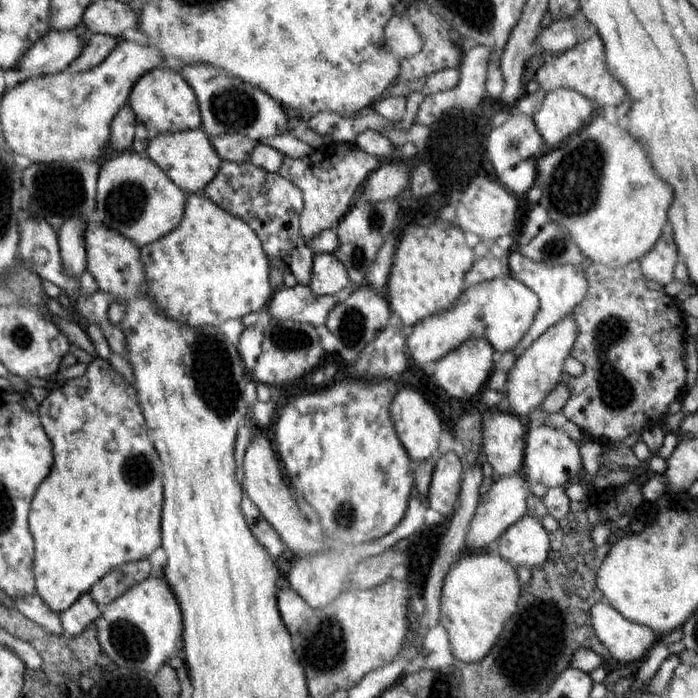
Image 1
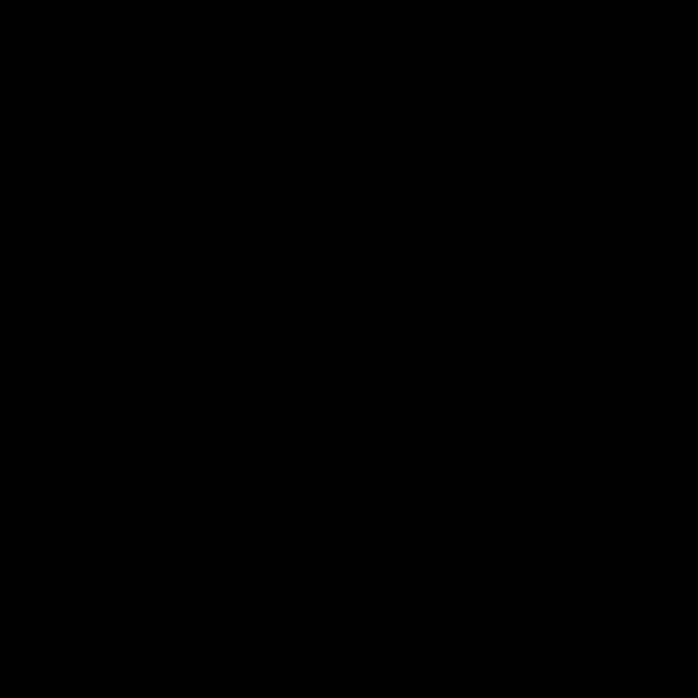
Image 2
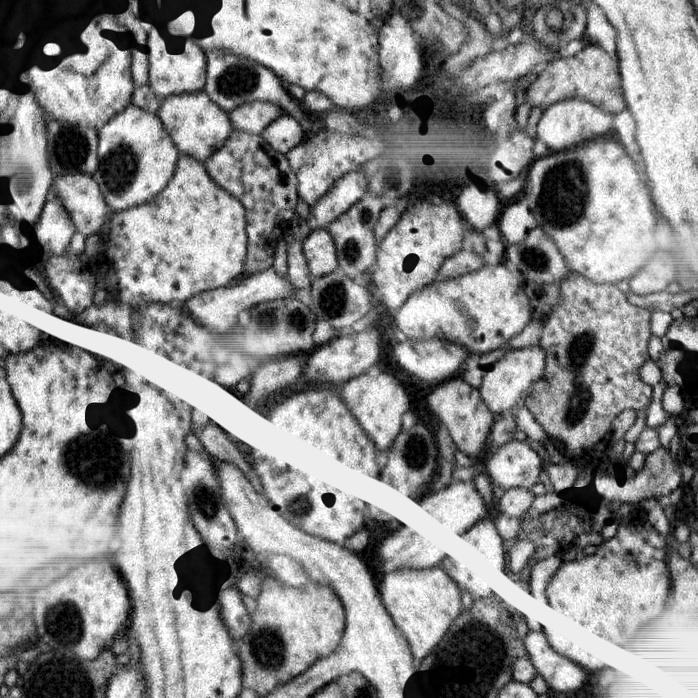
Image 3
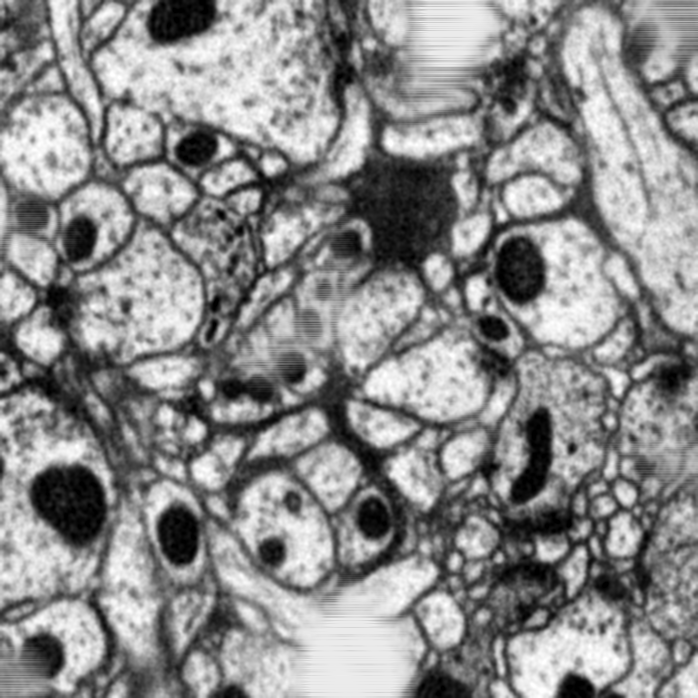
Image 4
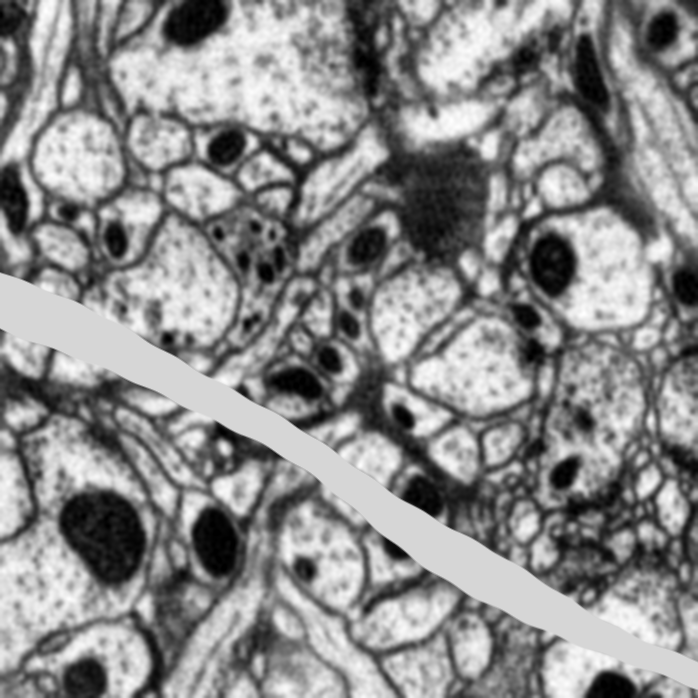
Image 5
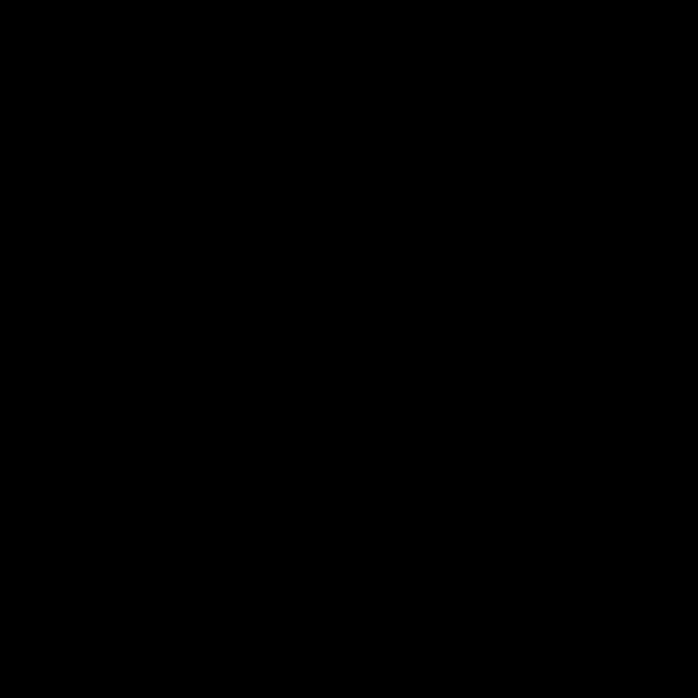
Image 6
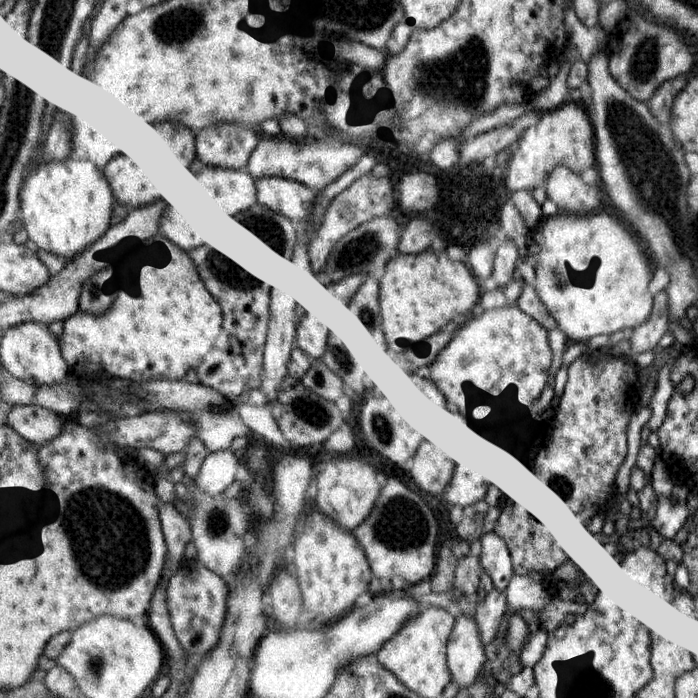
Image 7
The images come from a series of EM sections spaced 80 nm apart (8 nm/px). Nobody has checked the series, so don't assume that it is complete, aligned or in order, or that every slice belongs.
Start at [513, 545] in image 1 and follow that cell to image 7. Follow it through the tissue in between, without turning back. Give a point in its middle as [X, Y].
[466, 656]

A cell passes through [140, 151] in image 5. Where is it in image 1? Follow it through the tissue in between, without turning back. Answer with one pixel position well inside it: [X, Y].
[162, 102]

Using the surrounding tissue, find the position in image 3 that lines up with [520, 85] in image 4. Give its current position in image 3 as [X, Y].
[557, 19]

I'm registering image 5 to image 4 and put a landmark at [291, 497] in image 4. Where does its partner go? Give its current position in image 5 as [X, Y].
[324, 511]

